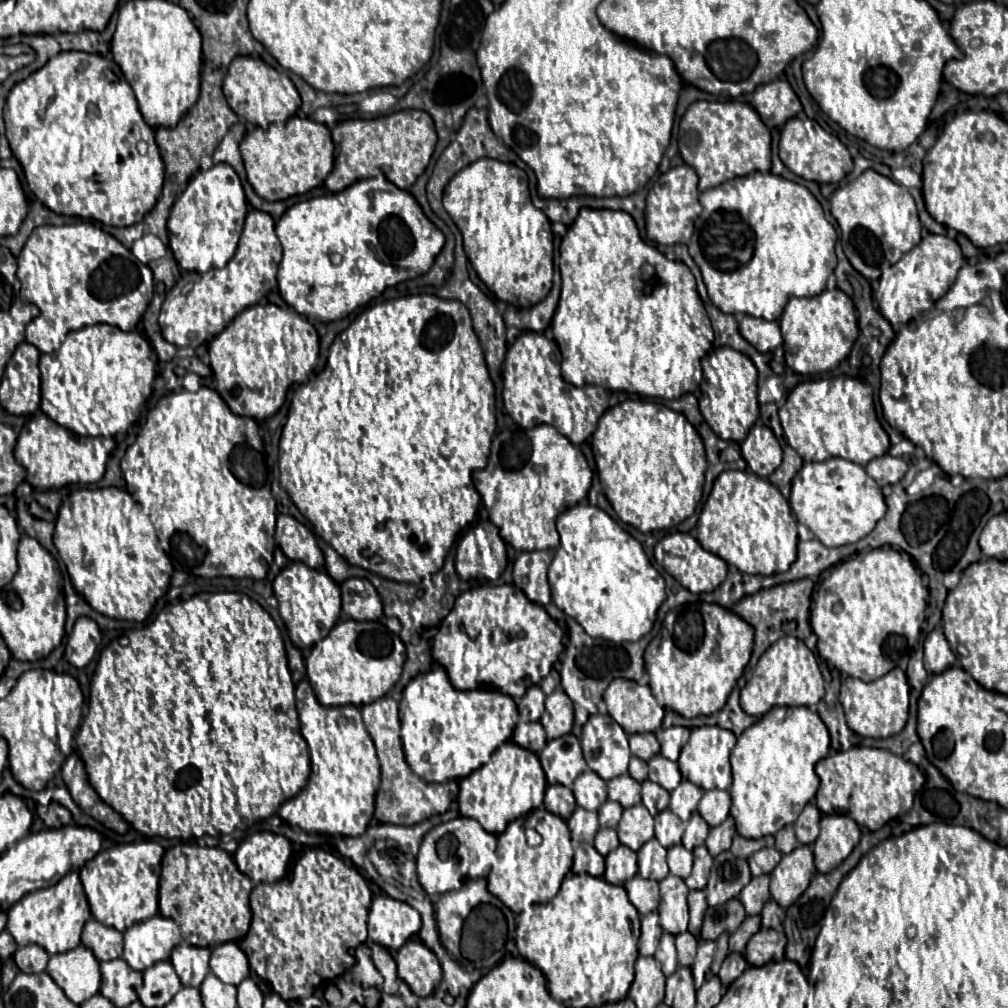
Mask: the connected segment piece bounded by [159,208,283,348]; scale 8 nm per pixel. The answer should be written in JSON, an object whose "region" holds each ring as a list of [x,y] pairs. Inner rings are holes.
{"region":[[[249,210],[245,218],[245,228],[239,240],[235,256],[227,262],[225,268],[213,268],[209,272],[185,272],[181,280],[169,290],[159,313],[161,334],[167,342],[175,346],[199,346],[201,342],[217,336],[233,316],[245,308],[257,304],[267,296],[269,290],[277,286],[277,266],[281,262],[281,244],[275,236],[275,222],[267,212]],[[189,332],[195,332],[195,342],[187,338]]]}

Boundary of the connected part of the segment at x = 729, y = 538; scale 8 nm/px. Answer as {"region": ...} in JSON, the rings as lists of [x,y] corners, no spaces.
{"region":[[[725,470],[717,476],[697,522],[699,544],[745,574],[771,576],[797,560],[797,520],[783,494],[749,470]]]}

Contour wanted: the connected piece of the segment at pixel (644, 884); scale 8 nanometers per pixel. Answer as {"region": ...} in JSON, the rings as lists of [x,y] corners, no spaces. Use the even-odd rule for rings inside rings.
{"region":[[[633,876],[633,880],[627,880],[625,890],[629,894],[631,904],[639,910],[639,914],[649,914],[659,904],[659,882],[645,880],[641,876]]]}

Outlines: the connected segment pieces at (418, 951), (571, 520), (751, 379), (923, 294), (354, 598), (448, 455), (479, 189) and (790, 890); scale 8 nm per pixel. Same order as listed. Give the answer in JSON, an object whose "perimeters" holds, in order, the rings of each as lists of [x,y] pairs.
{"perimeters":[[[[409,940],[395,954],[397,974],[419,998],[429,996],[441,980],[441,964],[433,950],[419,940]]],[[[577,504],[557,518],[561,544],[549,566],[549,586],[557,608],[575,618],[589,636],[613,642],[637,642],[645,636],[657,618],[657,610],[665,600],[665,580],[651,566],[643,546],[631,538],[607,512],[591,504]]],[[[721,346],[709,352],[701,362],[703,380],[699,384],[699,408],[705,422],[721,436],[723,440],[745,440],[749,428],[759,418],[759,400],[757,400],[757,368],[749,356]]],[[[939,234],[923,236],[923,240],[913,250],[903,254],[897,264],[891,264],[883,270],[879,288],[875,290],[879,312],[891,324],[905,324],[909,320],[915,320],[921,312],[933,308],[935,302],[951,288],[961,264],[963,254],[955,240]]],[[[349,580],[341,584],[343,612],[353,620],[377,620],[383,616],[381,596],[371,582],[351,584]]],[[[433,294],[403,296],[375,304],[359,314],[347,330],[343,330],[329,352],[325,370],[307,384],[299,386],[291,398],[287,426],[283,426],[279,442],[279,470],[281,488],[287,490],[299,512],[313,524],[315,532],[329,542],[339,556],[349,564],[371,570],[387,580],[419,584],[425,574],[435,574],[447,556],[447,550],[455,546],[461,537],[459,532],[467,530],[481,506],[481,496],[473,486],[473,470],[485,468],[489,458],[491,438],[495,434],[495,388],[487,372],[485,356],[479,338],[473,330],[469,310],[459,300],[443,300]]],[[[493,158],[469,164],[449,180],[443,206],[463,234],[475,272],[499,300],[529,308],[547,296],[553,282],[551,222],[531,204],[527,176],[519,168]]],[[[801,844],[793,852],[785,854],[777,868],[771,872],[773,900],[781,908],[787,908],[805,892],[813,874],[815,874],[813,850],[807,844]]]]}

